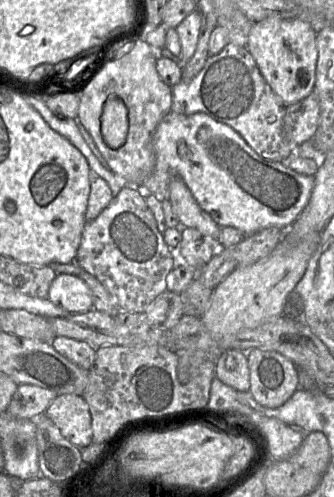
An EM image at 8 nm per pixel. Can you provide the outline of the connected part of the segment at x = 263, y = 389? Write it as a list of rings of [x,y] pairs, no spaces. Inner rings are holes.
[[[254,348],[246,355],[253,398],[266,408],[282,406],[298,388],[298,368],[275,351]]]

